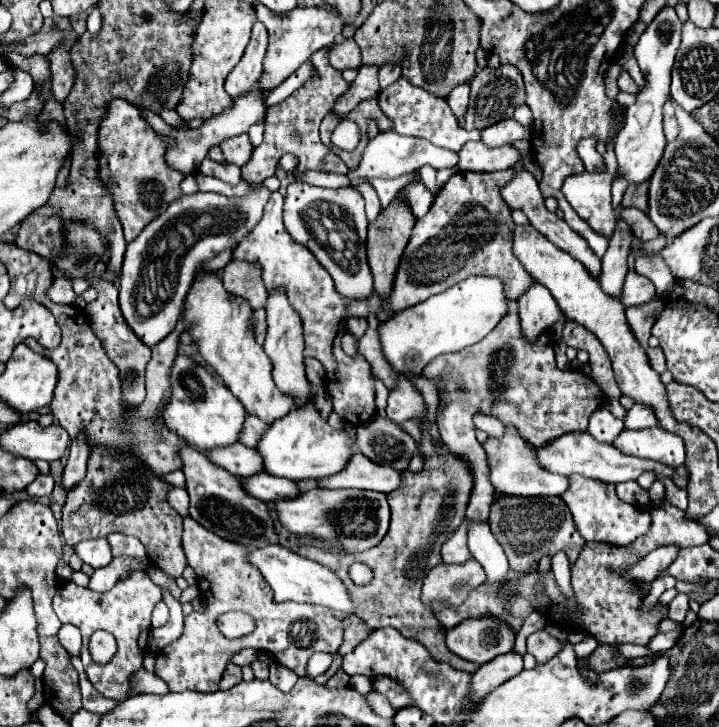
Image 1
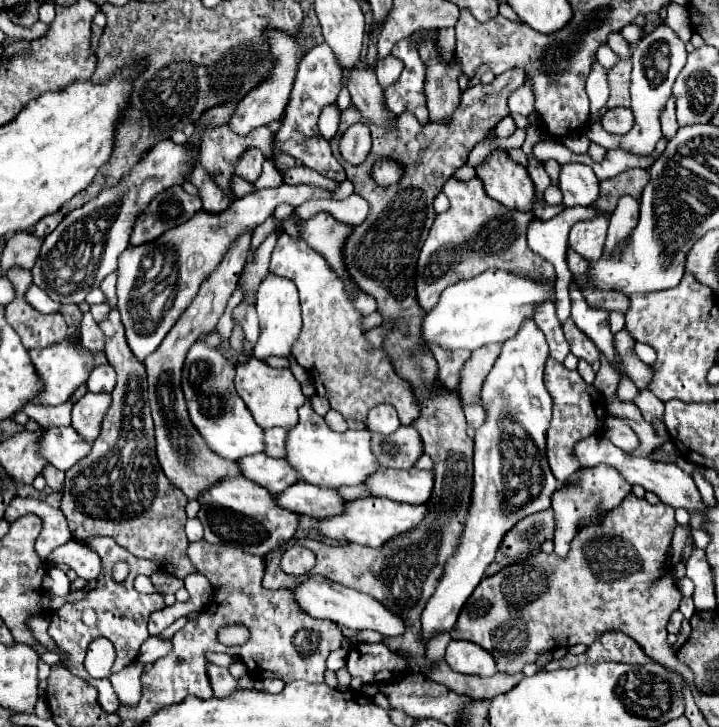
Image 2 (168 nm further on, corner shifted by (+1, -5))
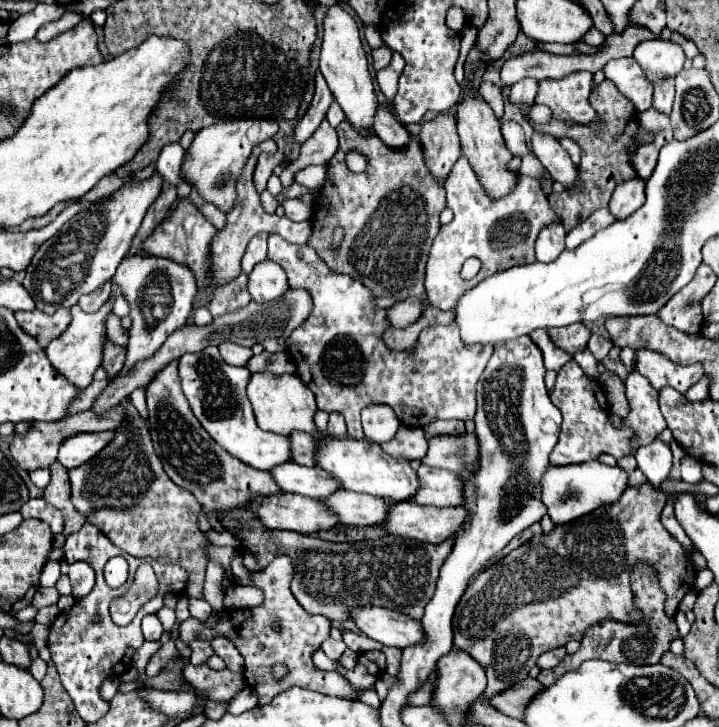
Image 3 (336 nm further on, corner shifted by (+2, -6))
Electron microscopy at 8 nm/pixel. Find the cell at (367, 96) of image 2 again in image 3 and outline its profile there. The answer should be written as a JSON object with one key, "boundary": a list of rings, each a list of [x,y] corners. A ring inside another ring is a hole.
{"boundary":[[[380,105],[378,115],[376,115],[376,135],[382,139],[382,143],[390,149],[404,149],[410,143],[410,133],[406,131],[404,125],[400,125],[392,111],[386,105]]]}

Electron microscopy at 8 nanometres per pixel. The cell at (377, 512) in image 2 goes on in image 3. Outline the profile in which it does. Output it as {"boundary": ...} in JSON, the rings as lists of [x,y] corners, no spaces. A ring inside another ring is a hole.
{"boundary":[[[392,503],[390,517],[382,527],[392,535],[412,537],[436,545],[448,537],[456,537],[466,519],[466,507],[440,509],[416,503]]]}

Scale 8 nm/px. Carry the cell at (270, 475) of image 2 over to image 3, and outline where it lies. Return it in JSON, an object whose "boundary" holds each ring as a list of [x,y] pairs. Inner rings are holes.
{"boundary":[[[294,461],[286,463],[284,467],[276,467],[270,471],[278,487],[286,493],[298,493],[314,499],[326,499],[338,489],[342,489],[340,481],[334,479],[328,471],[314,469],[314,467],[302,467]]]}

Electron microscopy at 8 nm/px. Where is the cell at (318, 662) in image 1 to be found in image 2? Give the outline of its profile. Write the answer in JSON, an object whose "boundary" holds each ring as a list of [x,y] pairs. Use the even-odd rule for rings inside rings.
{"boundary":[[[339,648],[337,652],[333,652],[333,654],[327,658],[327,670],[337,672],[339,668],[345,666],[345,660],[347,660],[347,650],[345,650],[345,648]]]}

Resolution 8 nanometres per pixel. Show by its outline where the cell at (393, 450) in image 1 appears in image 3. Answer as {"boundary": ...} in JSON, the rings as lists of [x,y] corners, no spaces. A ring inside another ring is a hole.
{"boundary":[[[400,425],[394,439],[382,443],[382,449],[388,455],[402,455],[404,459],[422,459],[428,451],[428,441],[420,427]]]}

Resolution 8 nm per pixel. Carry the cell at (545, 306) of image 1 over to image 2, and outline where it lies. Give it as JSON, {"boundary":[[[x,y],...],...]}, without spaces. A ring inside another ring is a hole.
{"boundary":[[[527,318],[519,332],[503,344],[501,356],[485,378],[481,398],[487,418],[475,432],[475,484],[471,494],[471,510],[455,556],[445,566],[443,580],[427,602],[421,622],[423,640],[435,632],[451,630],[455,620],[483,580],[485,568],[493,562],[503,534],[511,530],[527,514],[541,512],[551,506],[551,496],[557,490],[557,480],[545,458],[545,432],[551,420],[551,396],[543,384],[543,366],[549,348],[543,332],[533,318]]]}

